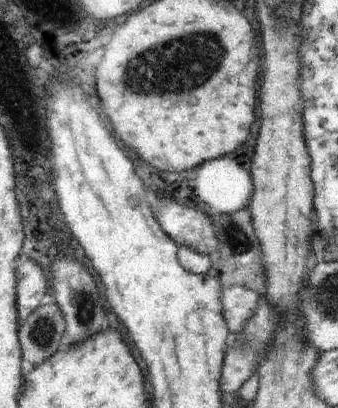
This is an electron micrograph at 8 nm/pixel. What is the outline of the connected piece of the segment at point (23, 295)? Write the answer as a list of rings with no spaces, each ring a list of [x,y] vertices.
[[[24,260],[18,266],[20,282],[18,282],[18,314],[24,320],[28,314],[39,307],[44,294],[48,294],[48,280],[44,276],[43,267],[33,260]]]

